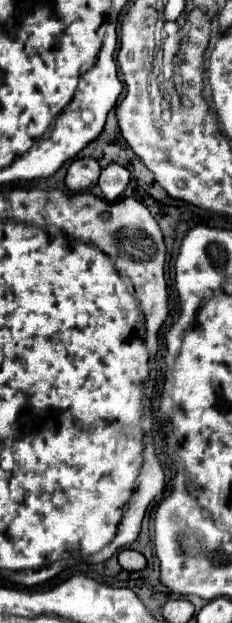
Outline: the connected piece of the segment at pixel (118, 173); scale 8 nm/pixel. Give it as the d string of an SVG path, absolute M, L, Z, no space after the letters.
M108 165L102 175L100 175L100 181L98 181L98 187L102 189L104 197L108 201L114 201L122 195L122 191L126 189L128 185L128 179L130 179L130 173L122 167L122 165Z

